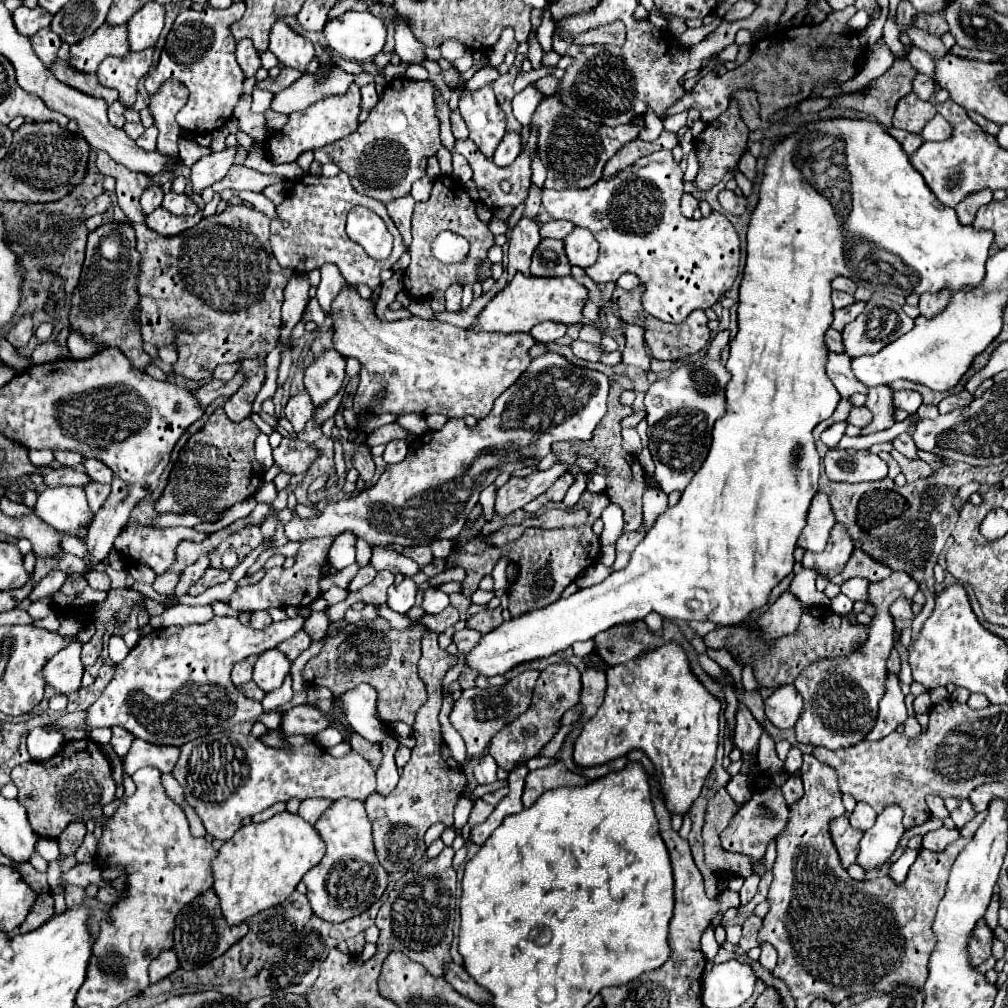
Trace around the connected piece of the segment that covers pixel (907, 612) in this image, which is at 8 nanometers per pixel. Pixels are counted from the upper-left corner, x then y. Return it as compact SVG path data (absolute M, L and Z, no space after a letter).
M897 598L891 606L889 606L889 614L897 620L909 620L913 618L913 612L911 612L911 602L907 598Z

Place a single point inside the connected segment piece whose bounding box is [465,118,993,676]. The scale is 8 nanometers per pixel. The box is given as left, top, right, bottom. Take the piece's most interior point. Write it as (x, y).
(716, 555)

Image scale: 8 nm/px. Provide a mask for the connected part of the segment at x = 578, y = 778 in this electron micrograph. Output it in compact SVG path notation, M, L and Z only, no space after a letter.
M557 762L553 766L533 770L527 774L525 780L525 792L523 792L523 806L529 808L543 792L559 788L559 786L585 786L589 780L583 774L575 774L567 770L563 762Z

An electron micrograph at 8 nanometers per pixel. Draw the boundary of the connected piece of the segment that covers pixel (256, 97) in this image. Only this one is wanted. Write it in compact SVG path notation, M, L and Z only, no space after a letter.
M254 88L252 92L251 110L253 110L253 112L263 113L265 110L269 109L273 98L275 98L273 92Z

